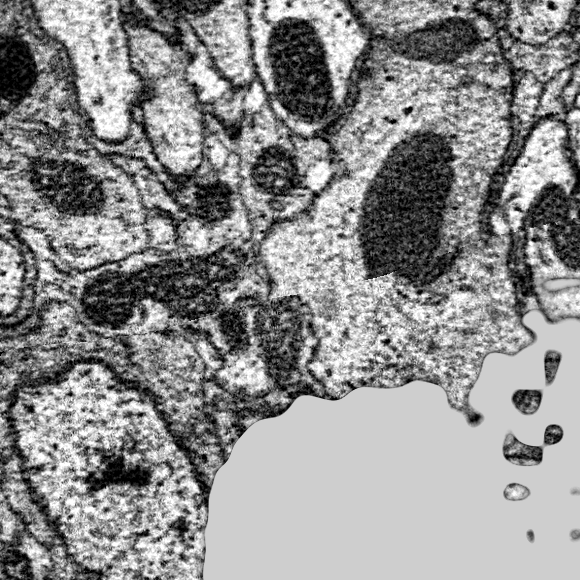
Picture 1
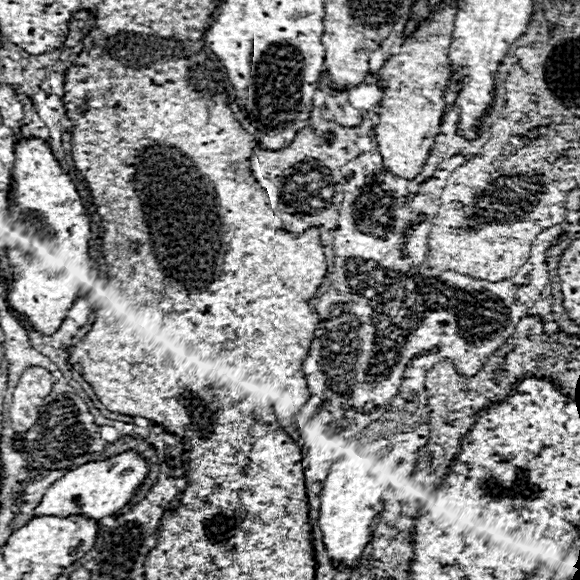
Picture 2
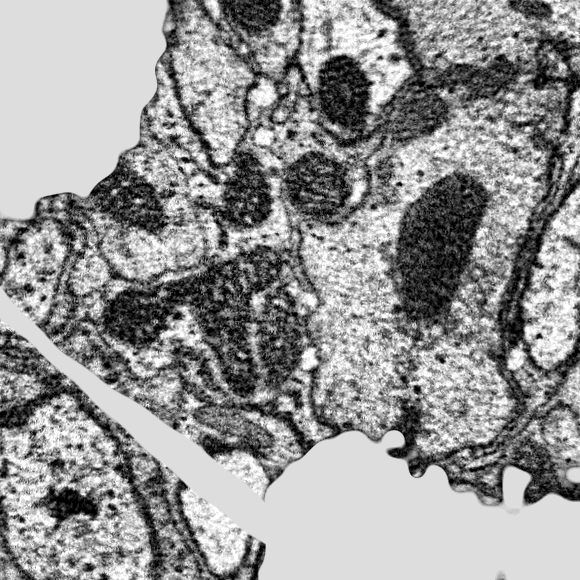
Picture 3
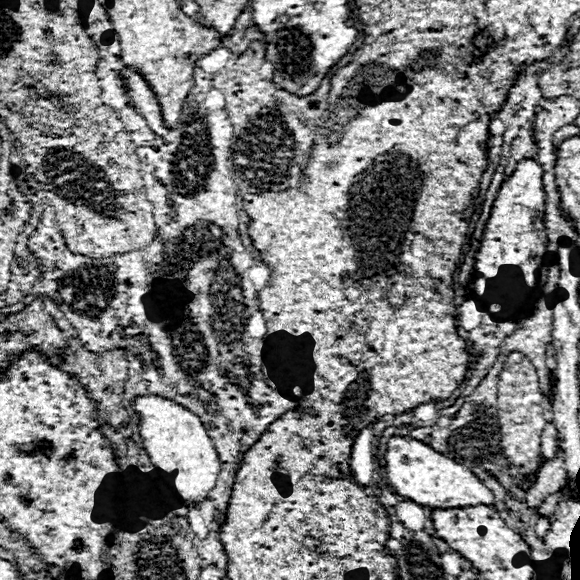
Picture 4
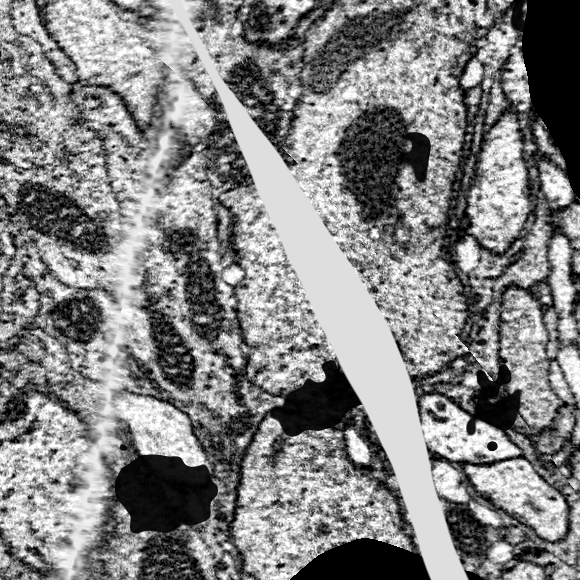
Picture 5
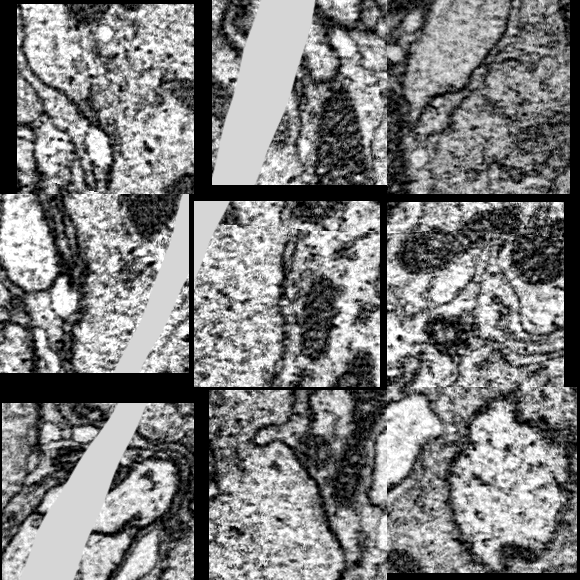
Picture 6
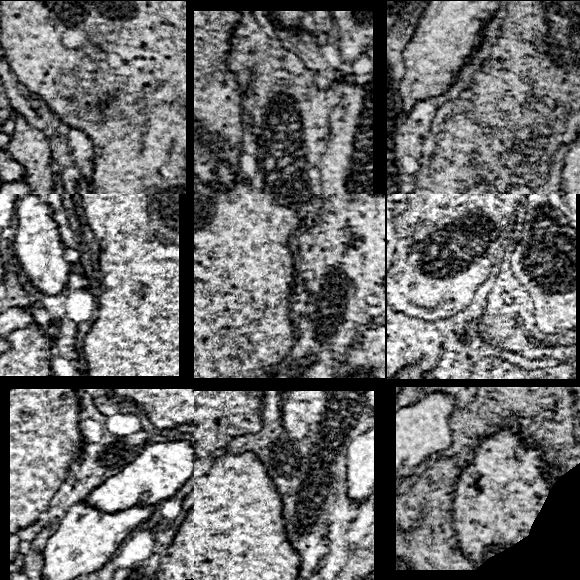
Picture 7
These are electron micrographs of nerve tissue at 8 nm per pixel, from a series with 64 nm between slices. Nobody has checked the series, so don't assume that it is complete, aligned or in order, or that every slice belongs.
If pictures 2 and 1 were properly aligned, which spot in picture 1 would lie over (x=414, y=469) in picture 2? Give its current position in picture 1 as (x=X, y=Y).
(x=213, y=450)

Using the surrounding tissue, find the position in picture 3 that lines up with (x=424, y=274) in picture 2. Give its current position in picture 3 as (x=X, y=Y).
(x=197, y=265)

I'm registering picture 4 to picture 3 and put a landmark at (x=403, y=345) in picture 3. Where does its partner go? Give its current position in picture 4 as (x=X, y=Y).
(x=353, y=311)

